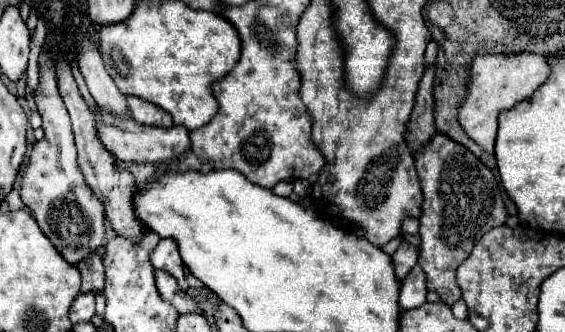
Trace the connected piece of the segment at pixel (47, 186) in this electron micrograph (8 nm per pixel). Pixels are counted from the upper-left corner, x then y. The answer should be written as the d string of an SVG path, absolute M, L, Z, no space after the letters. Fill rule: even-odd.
M42 50L40 54L40 92L34 94L42 114L44 138L34 144L30 164L22 176L22 202L32 210L38 226L58 252L72 264L78 264L88 254L104 246L104 206L92 194L76 164L76 144L70 128L66 106L58 94L56 74L52 74L52 60Z

